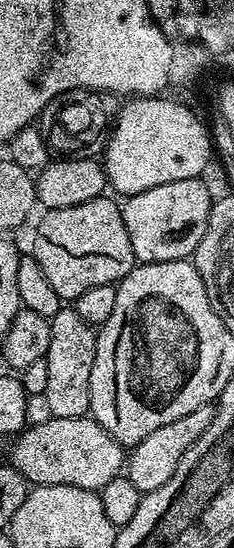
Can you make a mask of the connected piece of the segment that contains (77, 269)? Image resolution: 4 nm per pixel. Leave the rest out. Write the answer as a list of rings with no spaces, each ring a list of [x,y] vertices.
[[[110,195],[96,199],[88,199],[88,203],[76,203],[76,207],[63,209],[47,209],[41,215],[38,226],[34,229],[34,249],[32,256],[40,263],[40,271],[44,271],[48,283],[52,283],[52,291],[62,298],[63,302],[72,303],[88,287],[112,285],[123,281],[131,273],[136,264],[132,251],[132,239],[128,239],[128,227],[124,227],[124,215],[121,204]]]

